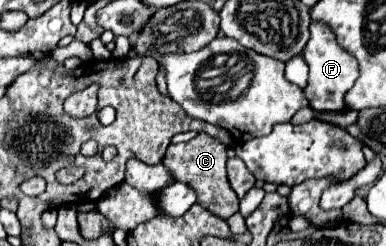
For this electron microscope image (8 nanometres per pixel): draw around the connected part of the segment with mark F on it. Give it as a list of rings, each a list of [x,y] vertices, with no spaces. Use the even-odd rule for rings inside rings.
[[[324,22],[310,24],[310,40],[304,48],[304,60],[310,68],[308,86],[304,88],[304,96],[308,98],[310,106],[318,112],[342,112],[346,110],[344,94],[352,88],[358,78],[358,62],[352,54],[348,54],[336,40],[336,34]]]

